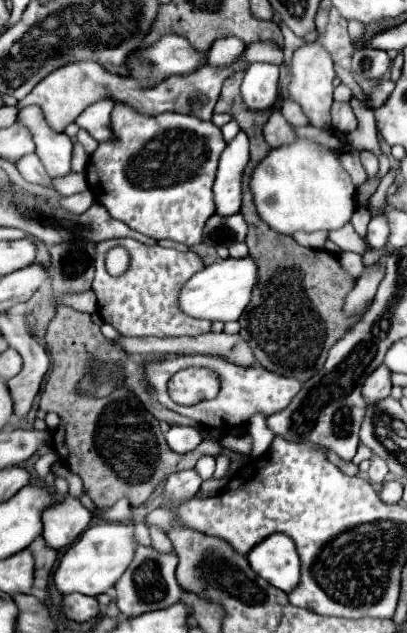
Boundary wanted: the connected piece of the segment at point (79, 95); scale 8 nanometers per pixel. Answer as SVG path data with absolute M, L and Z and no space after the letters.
M257 42L257 44L249 44L245 48L245 60L237 60L235 64L231 64L229 68L221 70L221 68L211 68L211 66L203 66L197 72L191 72L187 76L171 76L169 80L165 80L163 84L155 86L155 88L141 88L141 84L133 78L121 78L115 74L109 74L105 70L101 70L95 62L73 62L73 64L65 64L57 70L53 70L49 76L45 76L45 80L41 80L31 92L29 96L25 96L25 100L21 100L23 104L37 104L43 114L45 120L49 122L49 126L55 132L63 132L63 128L67 124L71 124L83 110L85 106L101 100L101 98L111 98L113 102L123 102L129 104L131 108L137 108L137 112L141 114L161 114L161 112L181 112L181 114L193 114L201 120L211 120L213 116L213 108L219 100L221 94L221 86L223 80L227 76L231 76L233 72L245 70L249 64L253 62L269 62L269 64L283 64L283 52L277 50L277 46L273 42Z

